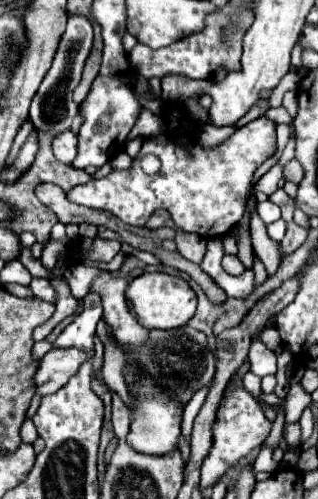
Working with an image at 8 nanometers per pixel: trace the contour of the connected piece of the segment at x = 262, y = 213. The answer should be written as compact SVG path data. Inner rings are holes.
M270 200L258 202L258 204L256 204L256 212L258 212L258 216L260 216L266 224L276 222L276 220L280 218L280 208L278 208L274 202L270 202Z

